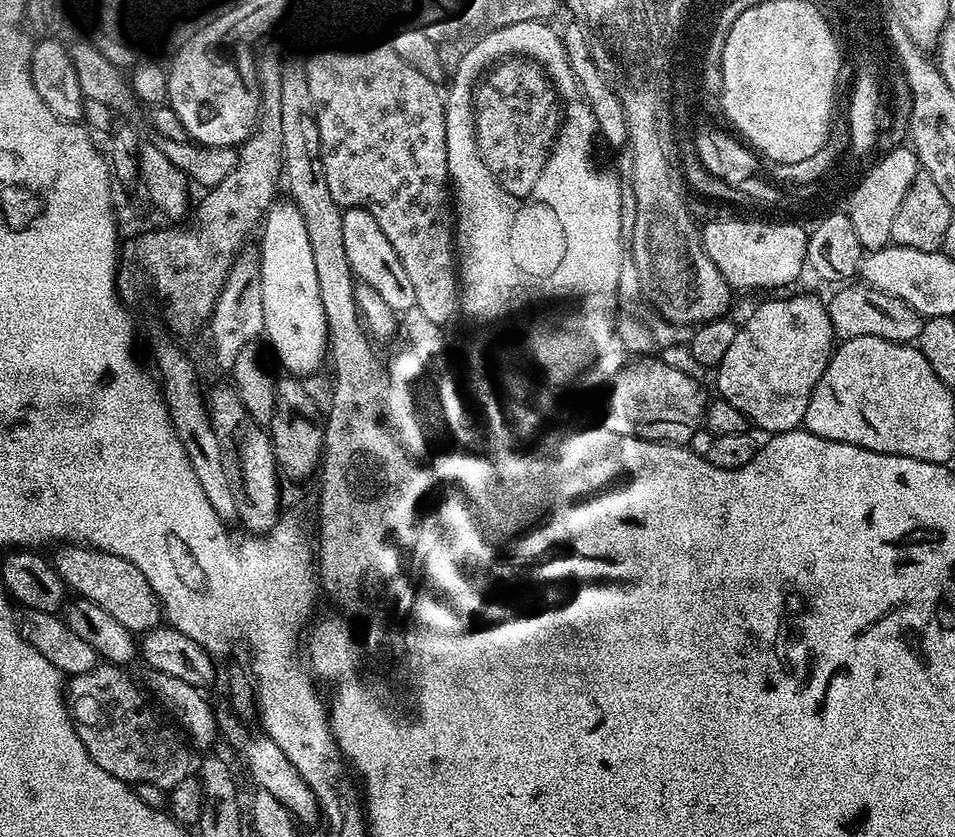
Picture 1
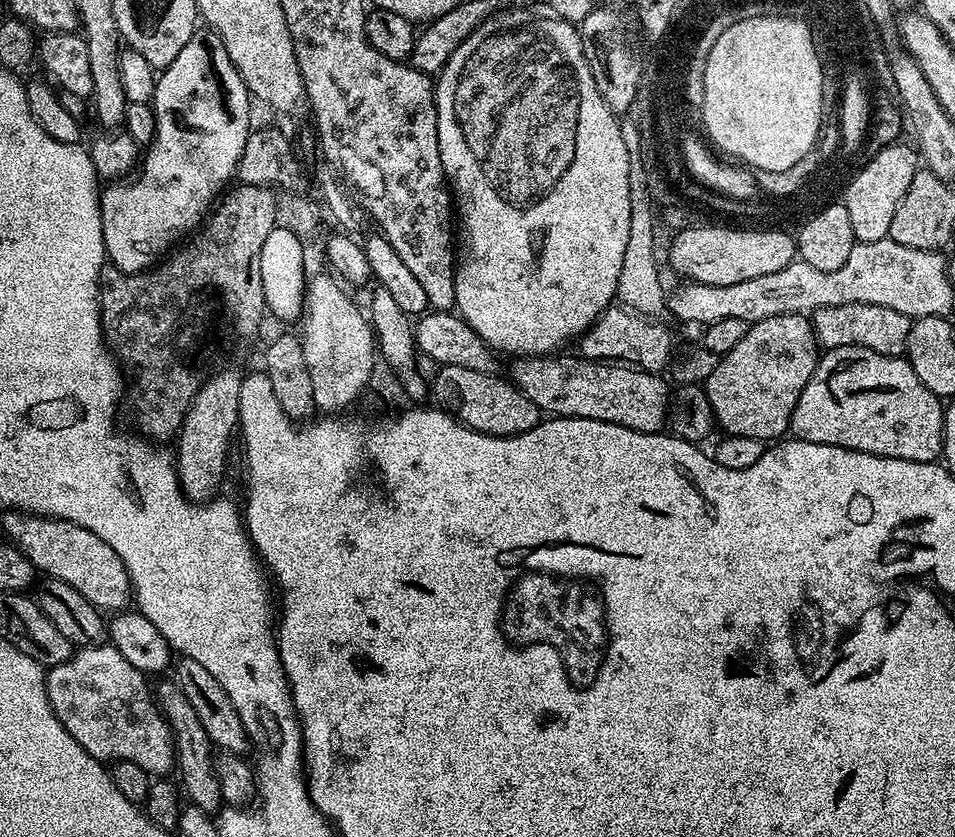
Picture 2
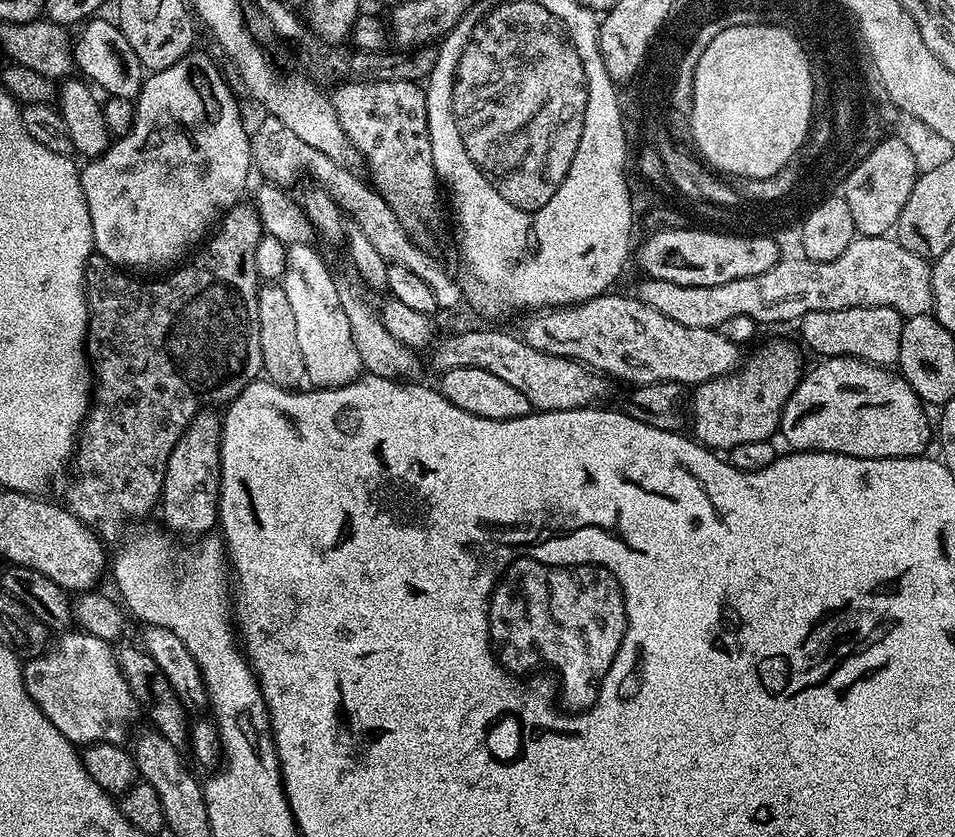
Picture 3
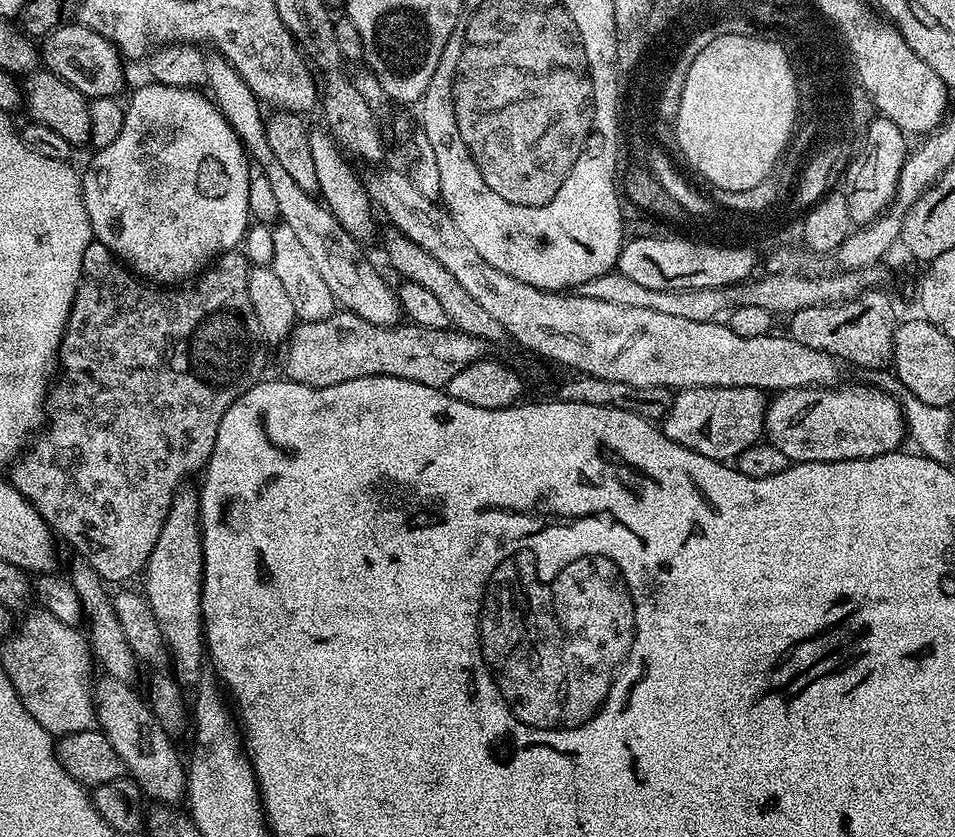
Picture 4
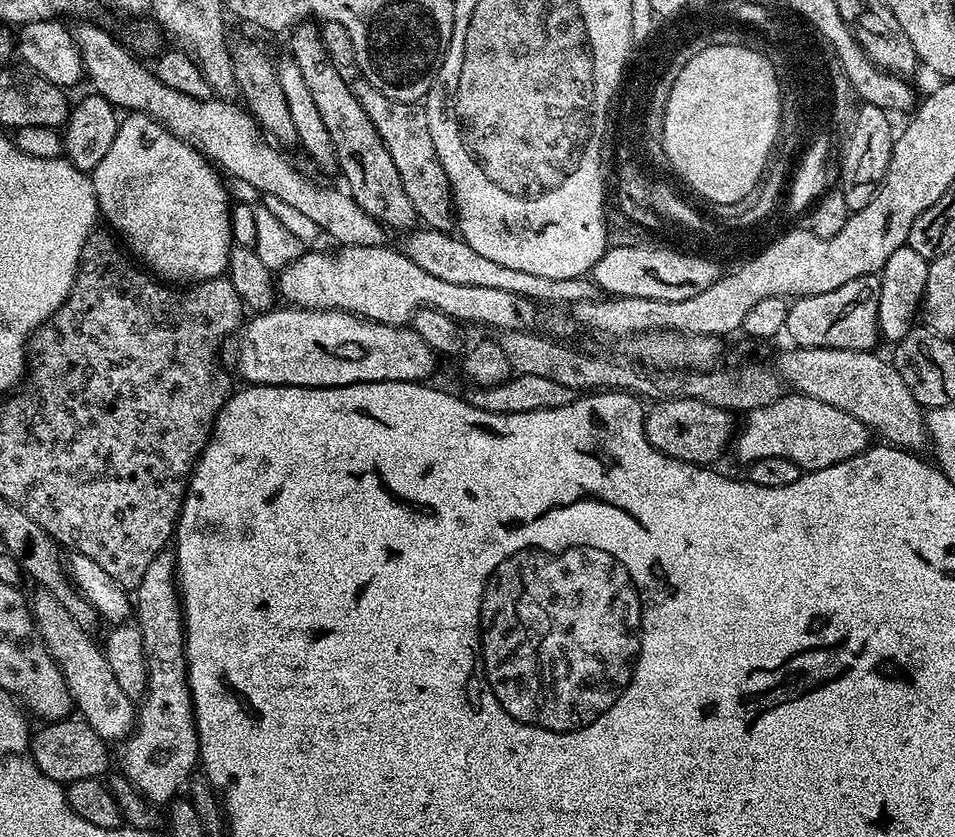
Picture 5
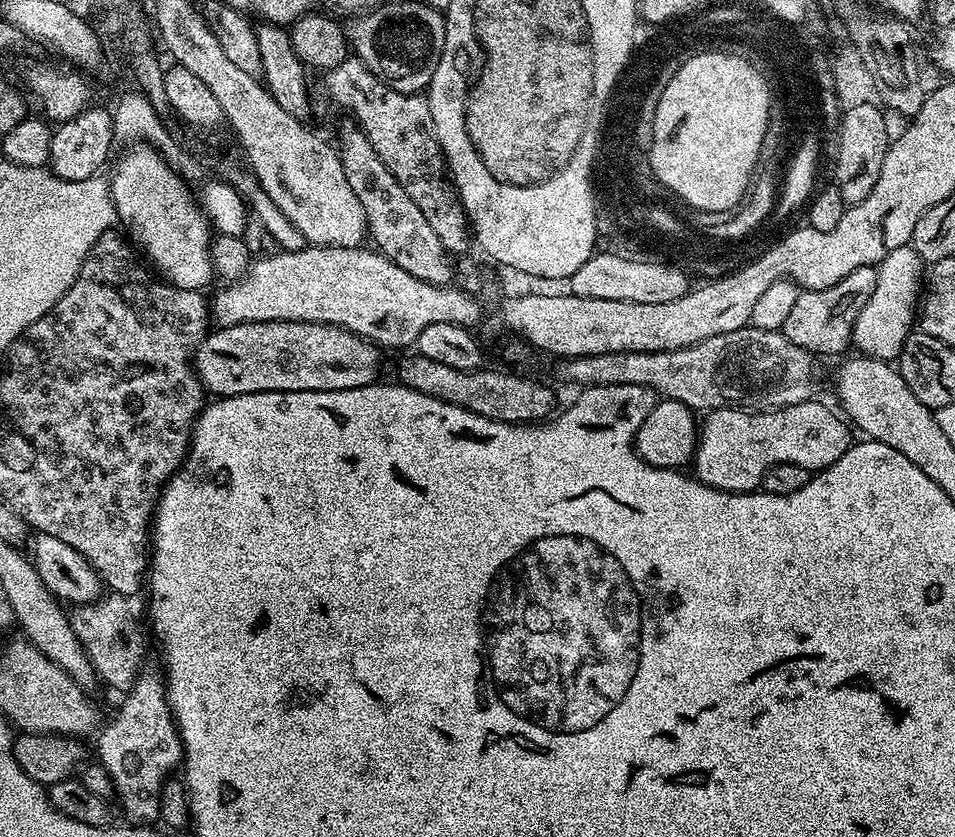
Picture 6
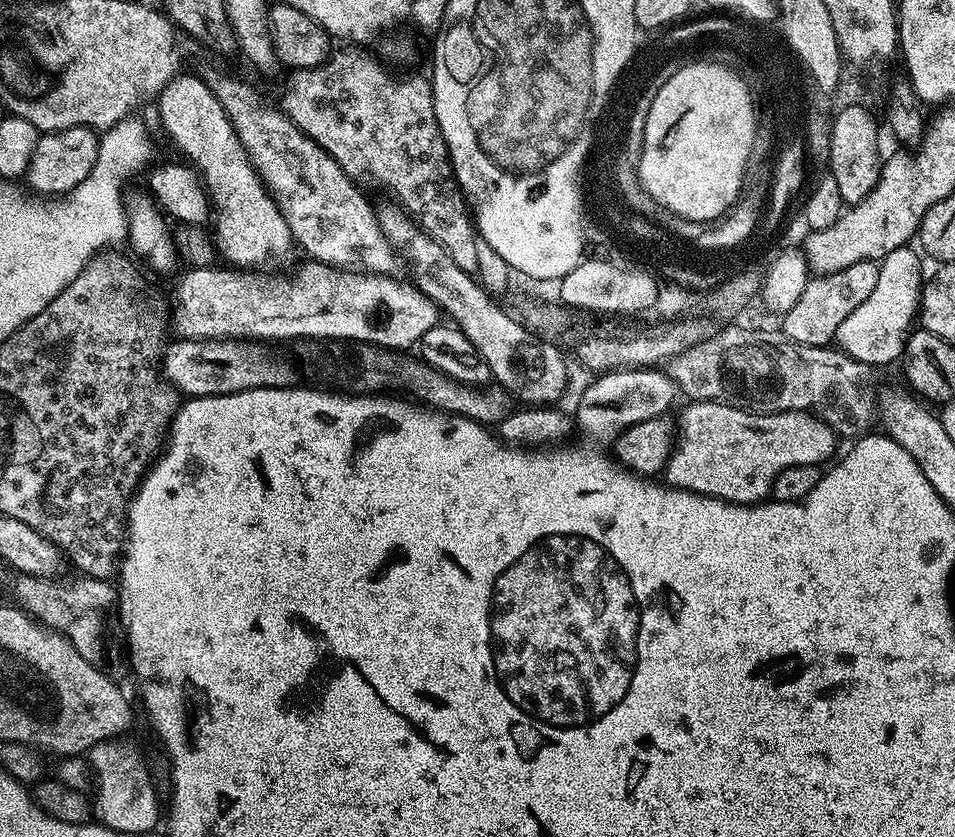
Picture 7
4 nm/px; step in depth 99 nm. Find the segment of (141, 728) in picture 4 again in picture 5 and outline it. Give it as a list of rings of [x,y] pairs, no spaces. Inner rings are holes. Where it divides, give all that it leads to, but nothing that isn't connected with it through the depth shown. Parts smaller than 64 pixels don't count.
[[[37,587],[35,591],[36,593],[31,593],[30,596],[32,617],[36,619],[36,629],[40,631],[48,652],[56,659],[56,664],[62,670],[64,680],[68,683],[68,693],[72,695],[75,711],[105,742],[123,741],[132,735],[138,712],[134,707],[134,701],[122,691],[122,686],[118,686],[118,682],[114,682],[114,670],[110,670],[110,662],[106,658],[103,647],[97,641],[95,644],[92,641],[93,637],[84,632],[82,626],[74,622],[74,618],[70,618],[70,613],[64,609],[62,602],[58,602],[58,598],[54,598],[54,594],[50,594],[42,587]]]

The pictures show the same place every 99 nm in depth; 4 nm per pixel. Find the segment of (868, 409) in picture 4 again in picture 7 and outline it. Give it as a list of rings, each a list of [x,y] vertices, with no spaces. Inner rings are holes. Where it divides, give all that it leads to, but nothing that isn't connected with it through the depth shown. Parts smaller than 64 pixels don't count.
[[[698,400],[687,406],[689,408],[680,416],[680,424],[678,420],[678,439],[662,472],[663,479],[668,479],[665,481],[681,492],[712,496],[715,500],[725,500],[727,504],[754,505],[767,501],[782,470],[803,464],[823,465],[824,460],[833,459],[832,451],[838,443],[838,437],[831,426],[811,412],[753,414],[746,408],[719,404],[717,400]]]

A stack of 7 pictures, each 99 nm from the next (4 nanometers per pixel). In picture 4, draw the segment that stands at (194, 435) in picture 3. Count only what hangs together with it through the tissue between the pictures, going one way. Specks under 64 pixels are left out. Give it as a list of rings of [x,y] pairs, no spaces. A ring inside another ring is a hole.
[[[188,486],[181,487],[177,491],[176,495],[172,497],[172,505],[170,510],[166,514],[166,518],[162,522],[160,527],[160,533],[158,534],[158,542],[154,542],[154,550],[150,550],[148,555],[148,560],[144,564],[144,571],[142,573],[142,581],[144,580],[144,588],[142,587],[142,595],[145,600],[147,600],[150,610],[156,622],[158,624],[158,630],[162,634],[164,639],[163,647],[166,649],[167,655],[170,657],[170,664],[172,660],[172,669],[170,669],[171,675],[174,677],[177,684],[181,686],[187,686],[187,684],[192,684],[191,686],[197,685],[200,678],[200,656],[202,660],[202,655],[204,652],[203,641],[202,641],[202,621],[200,618],[200,581],[204,573],[204,552],[200,549],[200,497],[195,491],[192,492],[188,489]]]

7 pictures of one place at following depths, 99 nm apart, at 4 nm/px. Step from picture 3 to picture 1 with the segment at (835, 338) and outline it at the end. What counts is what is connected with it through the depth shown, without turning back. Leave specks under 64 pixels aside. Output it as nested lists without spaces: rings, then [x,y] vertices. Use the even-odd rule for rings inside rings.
[[[848,282],[837,287],[832,301],[826,307],[830,314],[832,331],[841,341],[850,338],[886,338],[895,344],[910,344],[920,339],[920,331],[924,320],[902,298],[894,298],[894,294],[886,294],[882,290],[872,288],[863,282]]]

